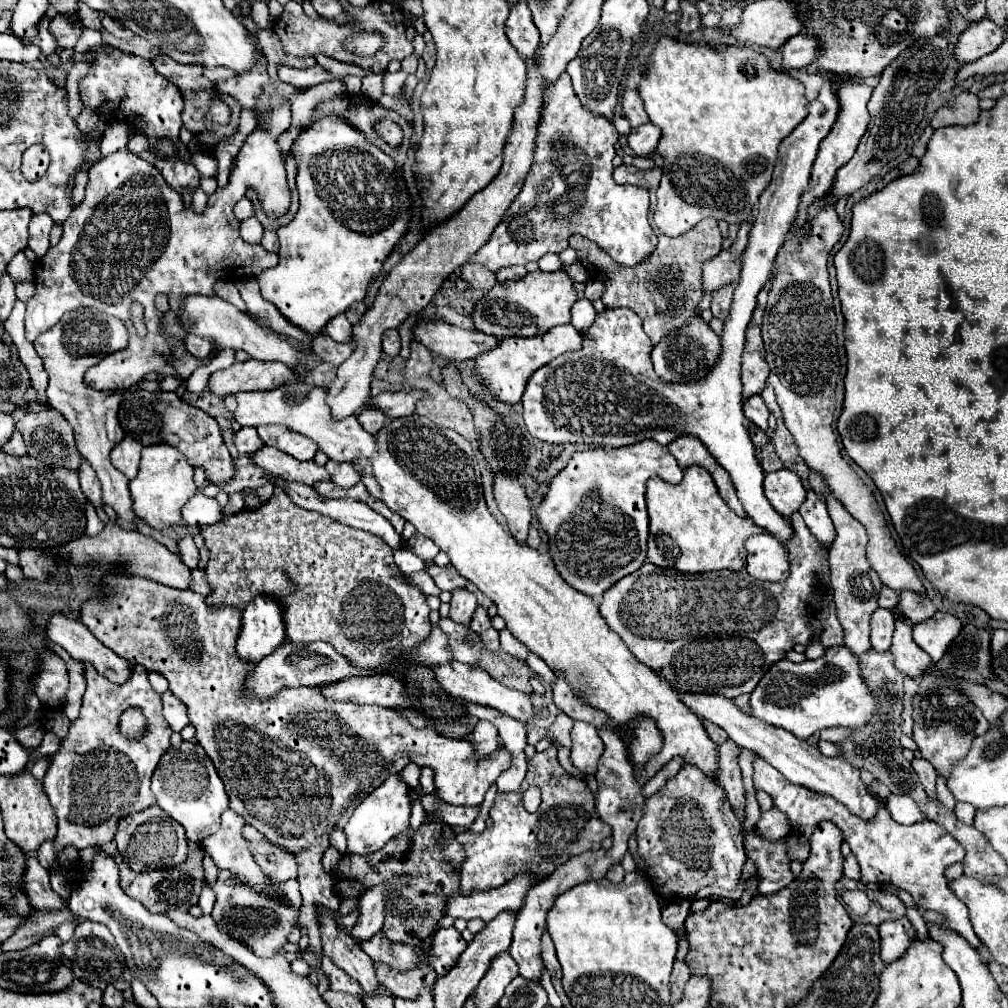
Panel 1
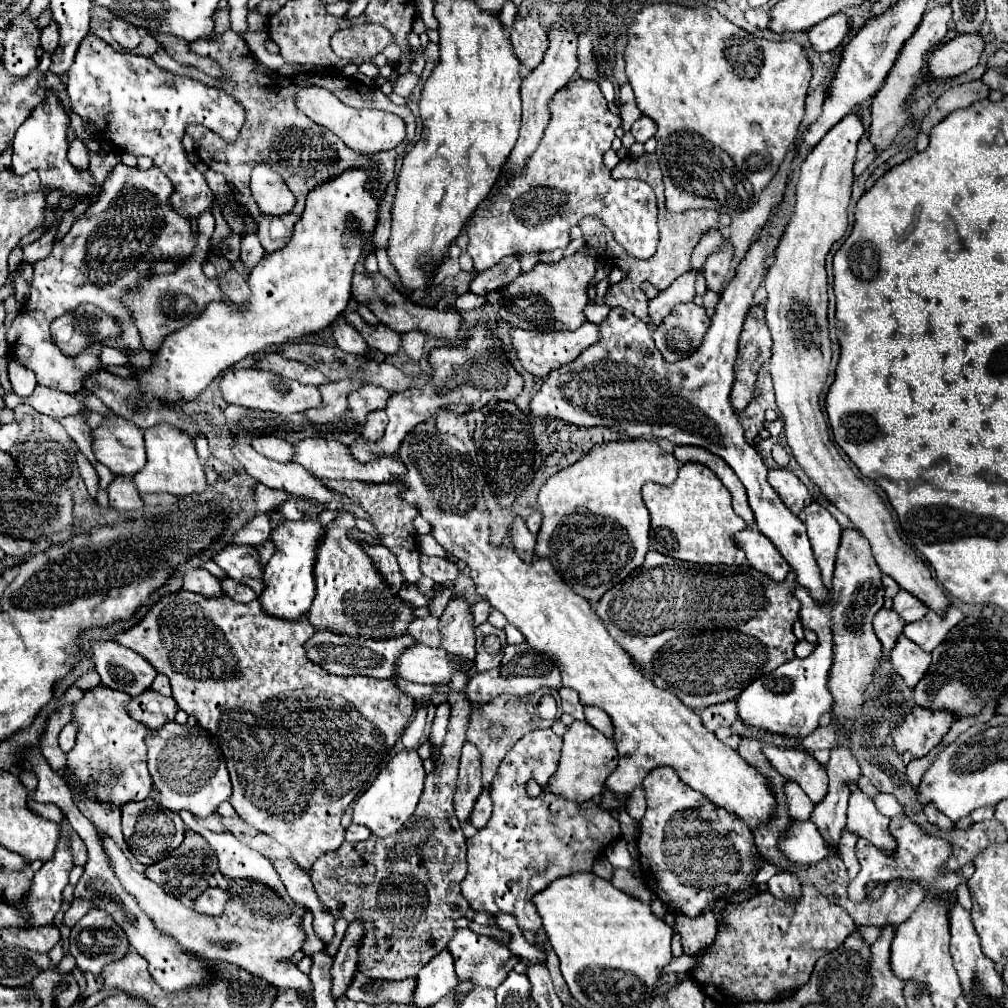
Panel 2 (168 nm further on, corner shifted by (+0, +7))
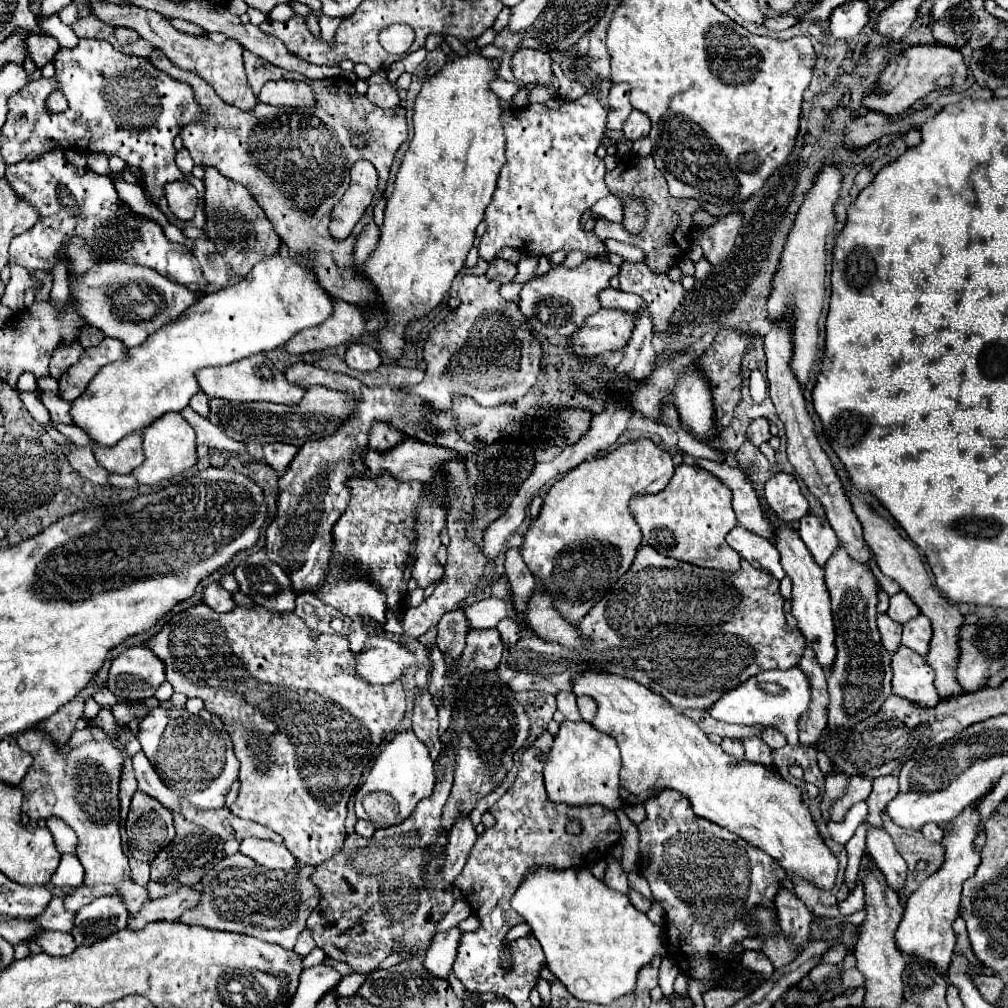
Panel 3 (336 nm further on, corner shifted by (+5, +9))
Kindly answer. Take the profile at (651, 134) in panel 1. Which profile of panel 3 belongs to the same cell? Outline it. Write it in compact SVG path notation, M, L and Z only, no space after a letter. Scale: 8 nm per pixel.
M633 109L631 115L629 115L629 119L623 123L623 129L621 129L621 131L623 131L623 135L625 135L629 141L637 141L637 139L649 135L649 127L651 127L649 117L647 117L645 113Z

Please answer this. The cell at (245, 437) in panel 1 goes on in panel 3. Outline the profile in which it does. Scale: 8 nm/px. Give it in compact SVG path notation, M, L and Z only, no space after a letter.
M269 443L263 447L265 451L265 459L267 463L283 475L283 471L289 467L289 463L293 461L293 457L297 455L297 447L293 445L285 445L285 443Z

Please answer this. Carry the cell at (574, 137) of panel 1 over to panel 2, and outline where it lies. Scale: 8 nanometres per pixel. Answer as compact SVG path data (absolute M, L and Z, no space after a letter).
M582 77L572 79L564 85L550 103L552 119L546 127L546 133L530 157L524 173L514 181L502 185L498 197L482 203L476 209L470 227L466 229L470 243L468 255L474 261L474 269L480 273L492 265L496 265L502 257L522 255L522 253L544 253L554 249L566 249L570 243L570 227L574 227L584 215L596 217L612 231L618 245L626 249L628 255L636 259L650 259L656 253L658 245L658 225L656 225L656 195L644 181L632 179L612 179L610 169L604 165L604 153L610 149L614 131L620 127L620 117L616 117L600 91L598 85L584 81Z

